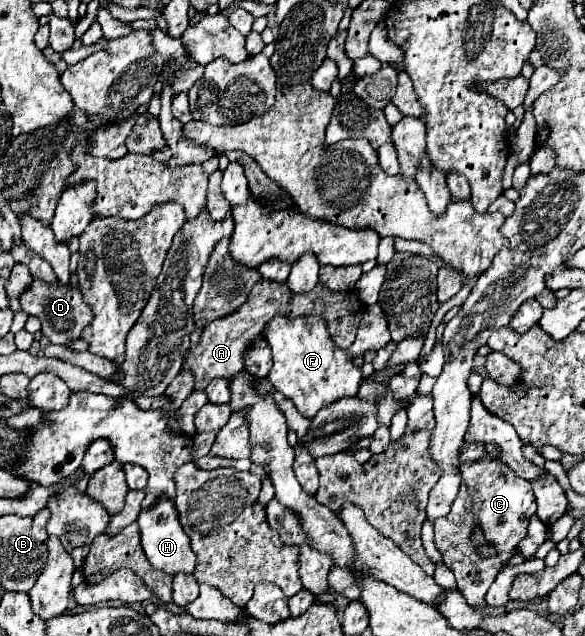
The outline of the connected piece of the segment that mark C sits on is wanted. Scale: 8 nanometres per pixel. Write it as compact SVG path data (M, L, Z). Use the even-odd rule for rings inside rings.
M464 442L458 456L458 470L462 476L460 492L452 504L448 516L438 518L434 524L434 542L440 550L444 564L456 574L458 590L464 594L470 606L484 606L484 596L498 572L518 552L520 542L528 534L528 522L536 514L536 498L528 480L516 476L504 462L498 462L486 454L486 446L480 442ZM474 528L480 528L486 540L493 544L491 556L482 558L476 552L470 536Z

